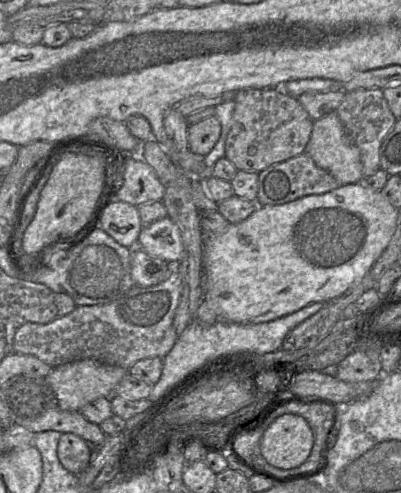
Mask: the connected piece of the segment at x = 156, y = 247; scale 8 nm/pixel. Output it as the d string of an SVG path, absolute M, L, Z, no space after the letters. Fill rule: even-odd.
M168 216L143 226L137 245L148 254L168 262L179 262L183 252L180 230Z

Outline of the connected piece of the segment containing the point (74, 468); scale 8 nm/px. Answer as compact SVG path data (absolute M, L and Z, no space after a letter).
M62 433L57 455L62 466L73 474L79 474L90 463L93 447L73 433Z

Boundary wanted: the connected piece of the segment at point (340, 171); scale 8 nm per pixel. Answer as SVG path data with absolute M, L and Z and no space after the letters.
M336 112L314 121L305 152L319 168L332 175L340 186L357 184L363 180L360 151L346 134Z

